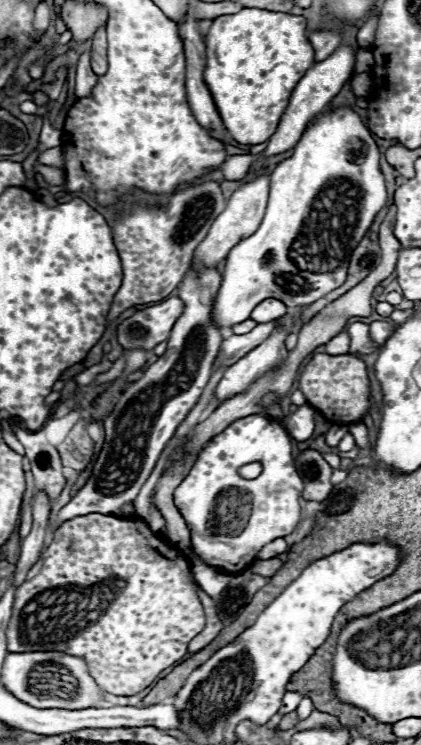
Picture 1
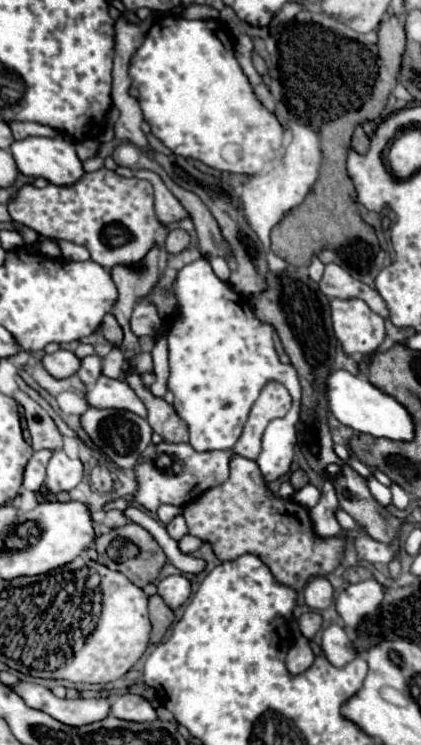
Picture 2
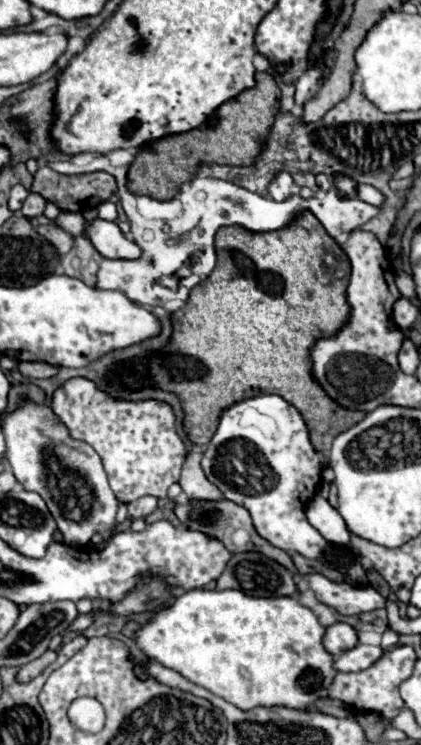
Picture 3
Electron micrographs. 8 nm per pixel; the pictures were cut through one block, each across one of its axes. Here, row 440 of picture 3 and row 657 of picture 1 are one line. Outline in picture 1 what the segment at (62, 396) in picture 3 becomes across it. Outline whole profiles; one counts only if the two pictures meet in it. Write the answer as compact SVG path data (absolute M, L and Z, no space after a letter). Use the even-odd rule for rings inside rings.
M86 514L86 516L76 516L68 522L64 522L54 532L52 544L46 548L42 558L30 568L26 582L16 588L16 598L14 598L12 618L10 618L10 624L6 630L6 638L8 638L8 652L12 652L12 650L60 650L60 652L66 652L72 656L80 656L86 660L92 678L106 692L116 694L116 696L134 696L134 694L142 692L144 688L148 688L162 670L178 664L186 656L190 640L196 634L200 634L204 624L206 622L204 622L204 612L202 612L202 604L198 598L198 584L196 584L194 572L192 572L192 564L178 548L174 548L168 542L166 536L154 532L138 516L122 518L122 516L110 516L110 514Z

